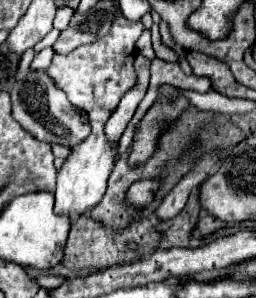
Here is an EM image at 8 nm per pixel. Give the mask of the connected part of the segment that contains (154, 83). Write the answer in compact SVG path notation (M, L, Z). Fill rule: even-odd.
M154 58L152 64L150 64L148 90L120 138L116 161L128 150L133 139L135 127L155 102L157 90L160 86L172 86L172 88L182 88L182 90L208 92L208 90L210 90L210 80L208 80L208 78L194 76L194 74L184 74L178 64L172 64L172 62L164 62L164 60L160 60L160 58Z

